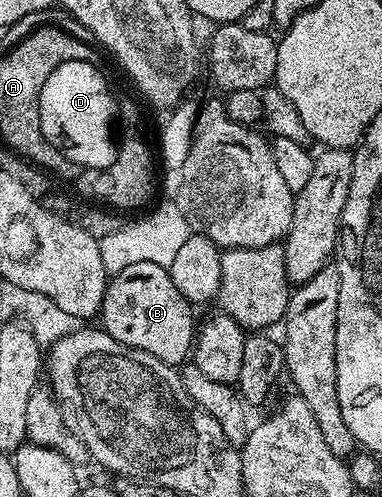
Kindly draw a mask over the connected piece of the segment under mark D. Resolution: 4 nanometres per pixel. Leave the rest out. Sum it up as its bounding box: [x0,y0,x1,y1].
[40,60,118,170]

